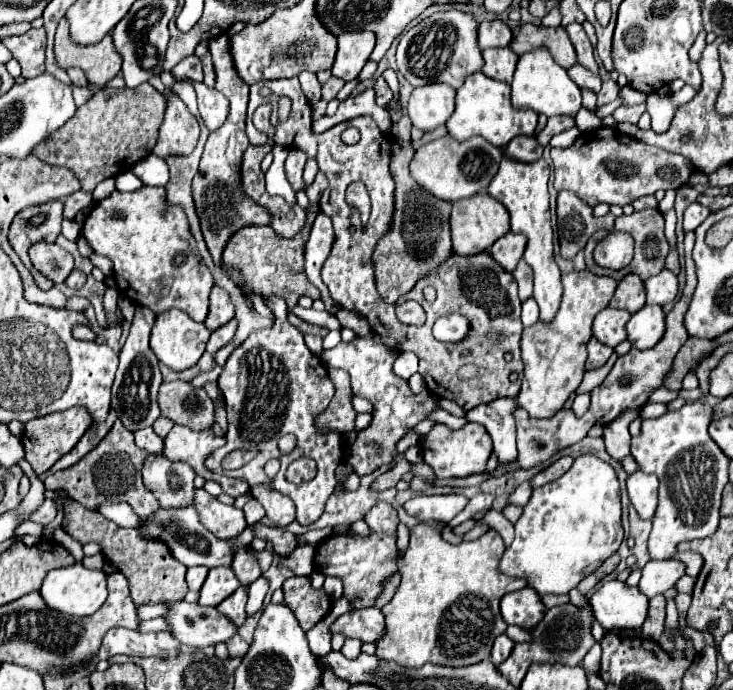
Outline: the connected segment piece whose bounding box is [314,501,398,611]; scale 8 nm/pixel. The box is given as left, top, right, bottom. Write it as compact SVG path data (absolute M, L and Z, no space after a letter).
M376 503L366 513L366 525L370 527L370 535L360 537L352 533L338 533L330 535L316 547L314 569L322 575L332 575L342 579L344 595L350 599L350 611L358 611L364 607L374 607L374 601L382 593L382 585L398 571L398 547L396 547L396 525L398 515L390 503Z

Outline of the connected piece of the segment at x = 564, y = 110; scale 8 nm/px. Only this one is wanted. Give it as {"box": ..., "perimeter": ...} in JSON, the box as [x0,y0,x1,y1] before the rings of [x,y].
{"box":[512,47,582,117],"perimeter":[[[538,47],[534,51],[520,55],[518,59],[518,67],[512,79],[512,105],[518,109],[530,107],[538,113],[544,113],[546,117],[554,117],[554,115],[576,117],[576,113],[582,109],[582,95],[580,95],[580,87],[568,77],[566,69],[552,59],[548,49]]]}

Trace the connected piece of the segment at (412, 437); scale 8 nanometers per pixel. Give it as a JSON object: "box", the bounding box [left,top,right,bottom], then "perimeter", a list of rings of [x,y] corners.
{"box":[396,431,424,455],"perimeter":[[[412,431],[412,433],[406,433],[406,435],[404,435],[404,437],[402,437],[402,439],[400,439],[396,445],[398,453],[402,455],[402,453],[404,453],[408,447],[420,445],[422,437],[424,437],[424,435],[418,435],[418,433],[414,433],[414,431]]]}

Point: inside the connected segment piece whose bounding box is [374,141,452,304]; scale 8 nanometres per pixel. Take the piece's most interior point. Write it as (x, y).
(419, 239)

